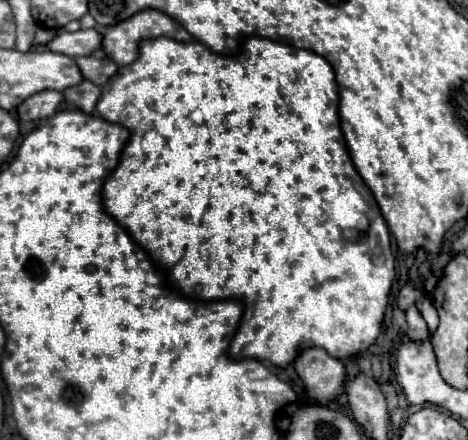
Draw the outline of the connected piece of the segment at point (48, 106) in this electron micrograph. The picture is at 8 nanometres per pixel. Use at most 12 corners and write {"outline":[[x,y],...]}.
{"outline":[[55,90],[37,92],[17,106],[23,122],[47,118],[63,100]]}

